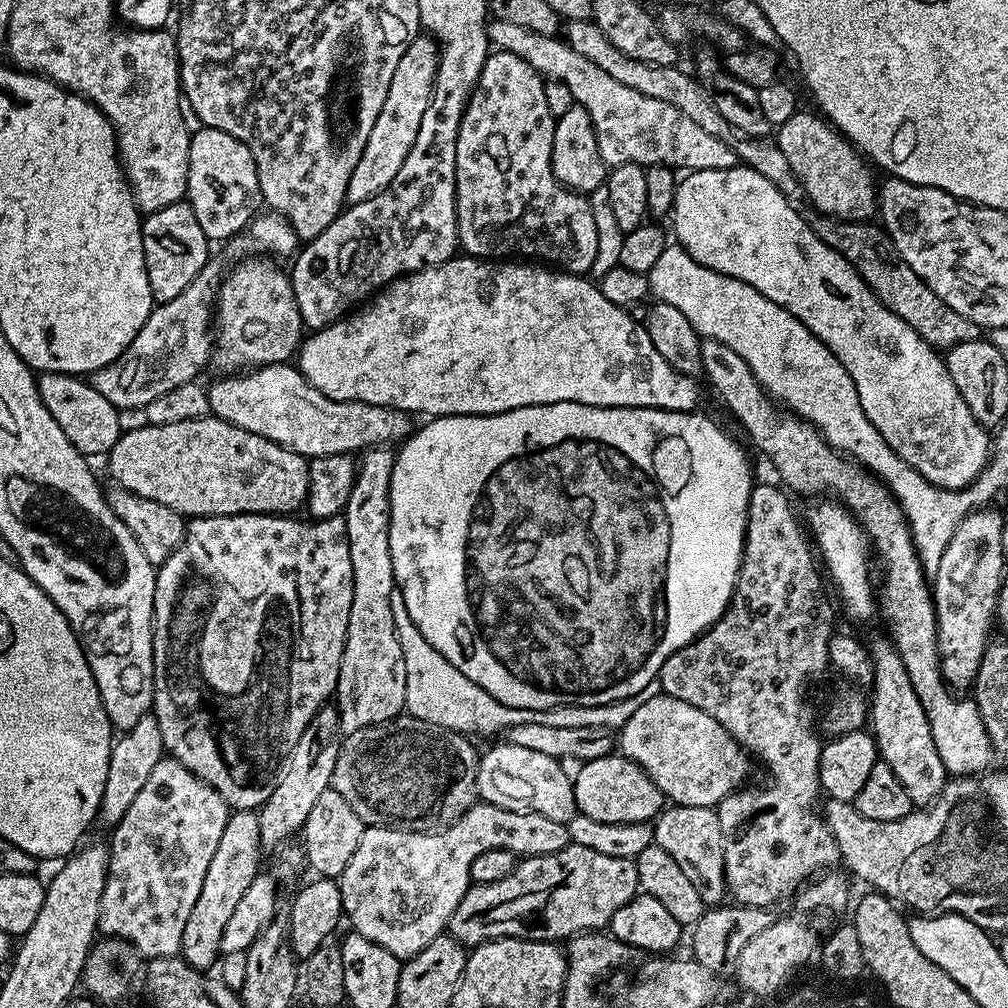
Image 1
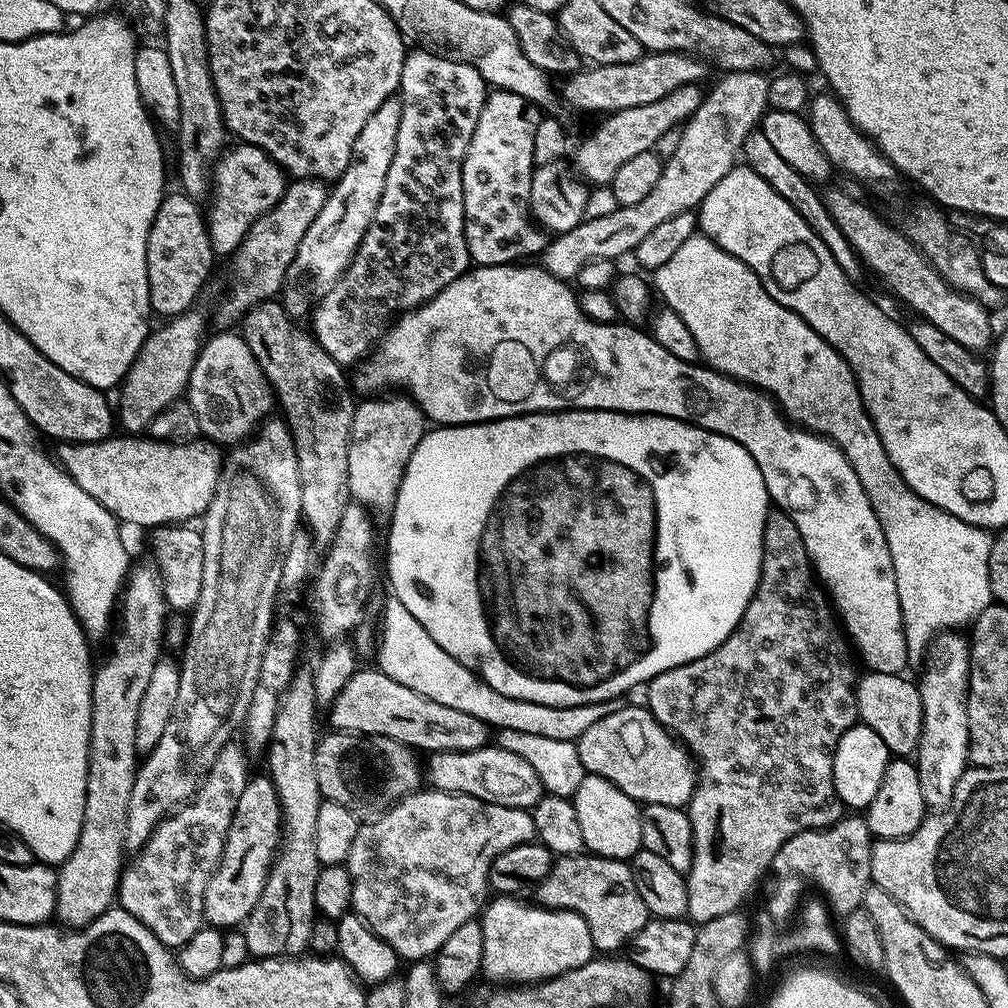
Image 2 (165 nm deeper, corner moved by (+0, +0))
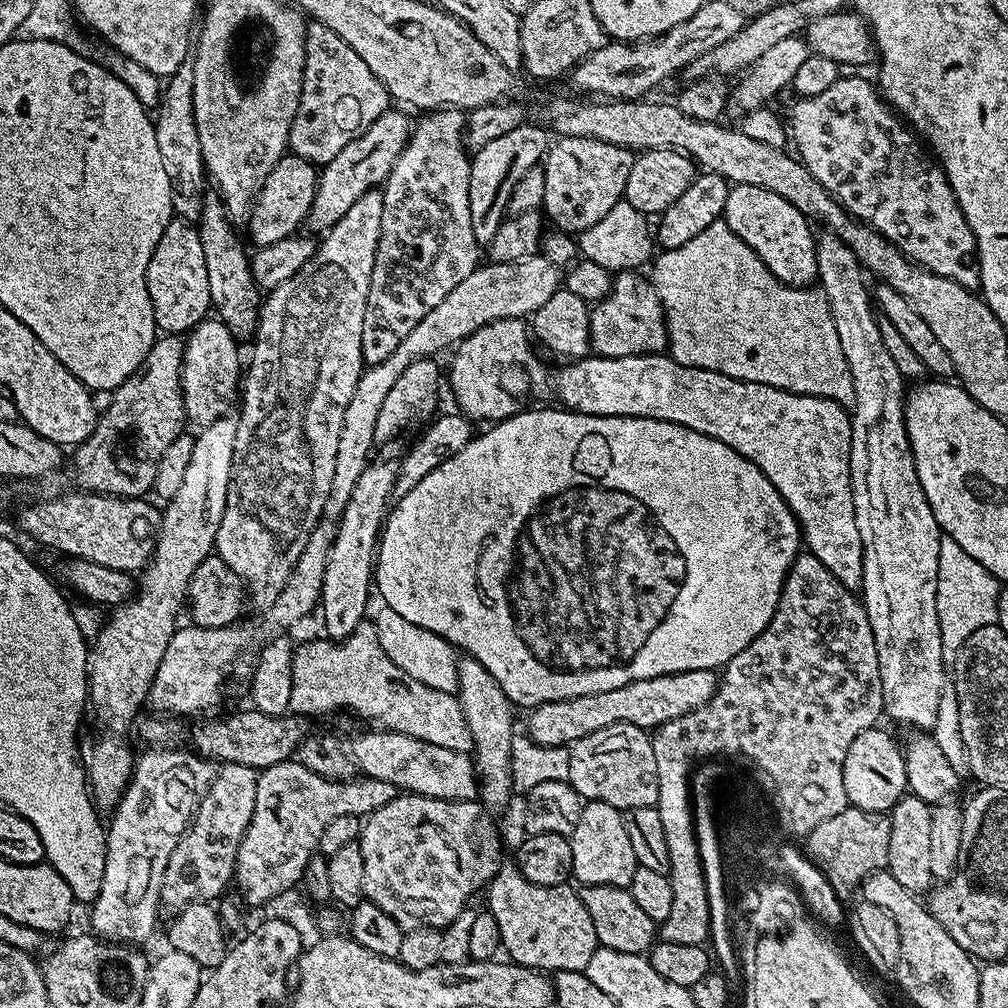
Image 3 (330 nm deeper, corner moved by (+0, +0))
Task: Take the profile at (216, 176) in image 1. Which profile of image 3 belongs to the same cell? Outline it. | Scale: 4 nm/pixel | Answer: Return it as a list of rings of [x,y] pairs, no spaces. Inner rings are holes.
[[[285,154],[276,163],[274,170],[270,170],[264,183],[260,185],[250,209],[253,245],[263,246],[278,242],[282,238],[293,235],[307,221],[308,212],[314,202],[317,179],[317,165],[311,164],[301,156]]]

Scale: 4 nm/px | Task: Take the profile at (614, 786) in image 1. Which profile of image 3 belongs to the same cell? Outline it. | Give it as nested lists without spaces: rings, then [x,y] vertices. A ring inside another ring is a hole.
[[[587,801],[580,809],[578,826],[574,826],[570,839],[574,850],[572,876],[577,880],[577,885],[631,889],[634,870],[638,865],[634,846],[630,846],[630,838],[626,835],[626,822],[621,809],[606,802]]]

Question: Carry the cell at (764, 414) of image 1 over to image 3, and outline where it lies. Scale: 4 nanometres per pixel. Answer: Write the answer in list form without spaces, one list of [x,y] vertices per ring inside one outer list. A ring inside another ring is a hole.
[[[617,271],[612,277],[612,288],[605,300],[590,308],[590,342],[591,351],[606,358],[623,356],[646,356],[660,354],[669,347],[668,317],[664,315],[664,303],[660,301],[660,290],[651,279],[640,277],[639,271]]]

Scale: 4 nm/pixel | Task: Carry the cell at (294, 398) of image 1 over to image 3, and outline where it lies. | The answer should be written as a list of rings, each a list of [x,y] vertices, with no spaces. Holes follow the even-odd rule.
[[[206,318],[187,333],[184,340],[184,361],[181,364],[180,385],[184,395],[184,415],[191,423],[193,420],[196,426],[213,424],[221,416],[227,416],[233,411],[242,385],[242,360],[240,364],[240,352],[236,347],[238,347],[236,337],[230,334],[228,327],[218,318]]]

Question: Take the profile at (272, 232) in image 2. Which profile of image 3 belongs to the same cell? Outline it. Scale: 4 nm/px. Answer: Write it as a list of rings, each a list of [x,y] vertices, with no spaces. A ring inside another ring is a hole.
[[[395,110],[383,112],[361,136],[350,142],[350,146],[342,149],[342,154],[338,154],[338,158],[323,165],[318,172],[316,193],[312,208],[308,212],[306,227],[309,229],[333,227],[340,221],[342,214],[346,214],[346,210],[350,210],[350,206],[358,202],[362,194],[383,185],[398,154],[402,154],[409,135],[410,120],[408,124],[406,113]]]

